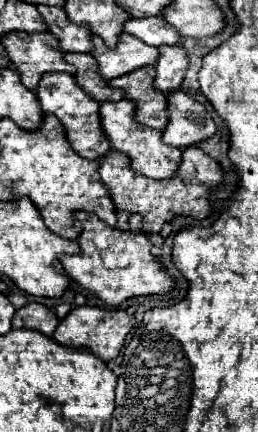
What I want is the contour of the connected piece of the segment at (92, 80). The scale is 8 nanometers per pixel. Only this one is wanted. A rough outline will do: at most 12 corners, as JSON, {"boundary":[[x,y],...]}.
{"boundary":[[67,52],[79,88],[95,102],[121,100],[99,76],[91,54]]}

